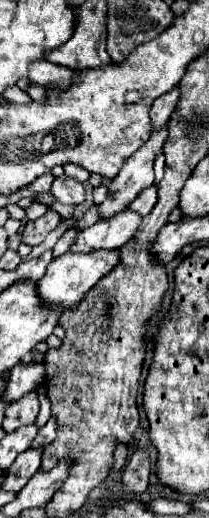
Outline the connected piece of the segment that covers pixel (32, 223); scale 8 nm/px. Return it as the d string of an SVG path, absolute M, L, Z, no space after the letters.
M47 210L45 216L37 218L37 220L29 220L23 228L23 242L29 244L29 246L37 246L39 242L45 240L45 236L61 222L63 218L53 212L53 210Z

